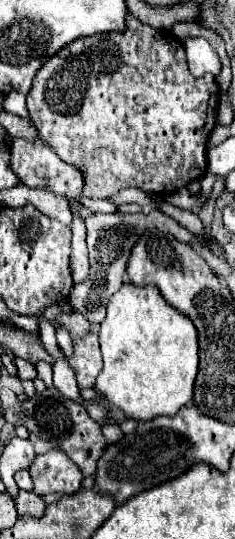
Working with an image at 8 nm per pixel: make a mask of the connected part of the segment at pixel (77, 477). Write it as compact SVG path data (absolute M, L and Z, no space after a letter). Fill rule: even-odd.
M60 448L36 456L34 464L30 466L30 476L34 482L34 492L38 496L52 492L74 494L80 490L82 482L80 468Z

